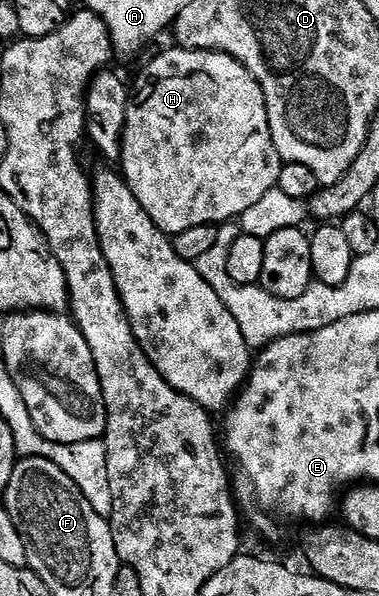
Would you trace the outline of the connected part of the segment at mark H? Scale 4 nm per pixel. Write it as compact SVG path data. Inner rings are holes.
M172 47L159 53L131 84L119 161L119 171L131 186L131 194L139 198L139 206L170 237L191 230L191 226L236 221L243 210L277 187L283 163L271 138L265 95L253 75L222 52Z

